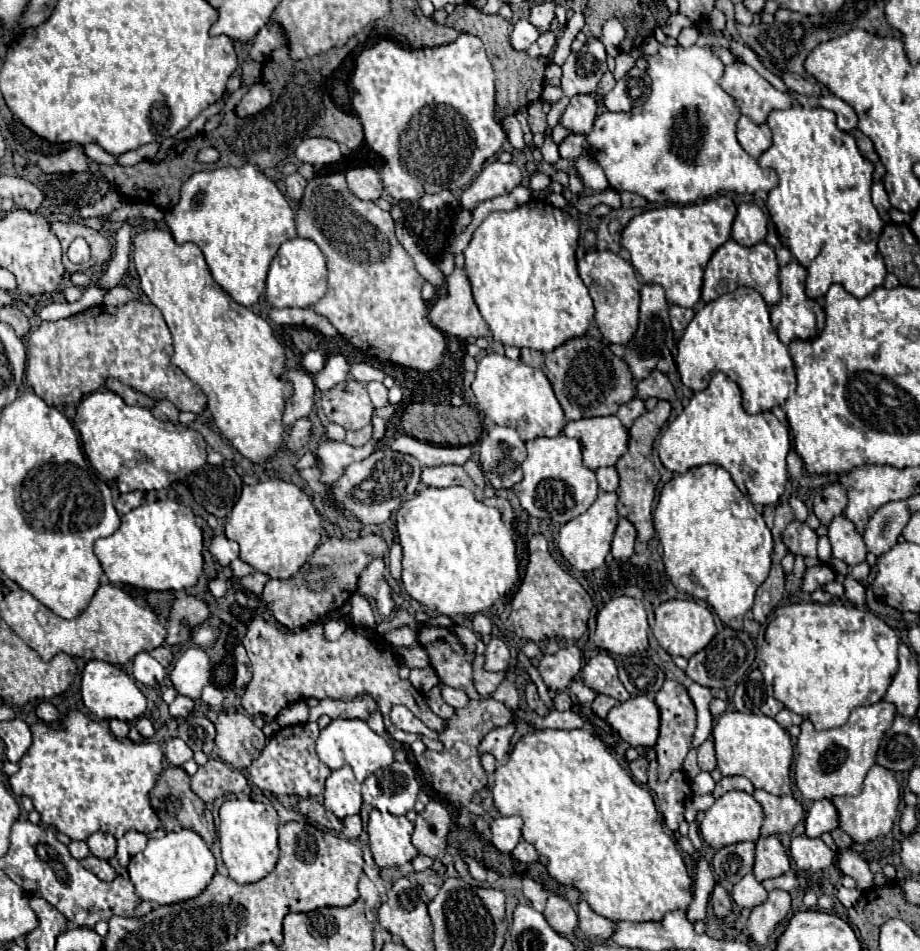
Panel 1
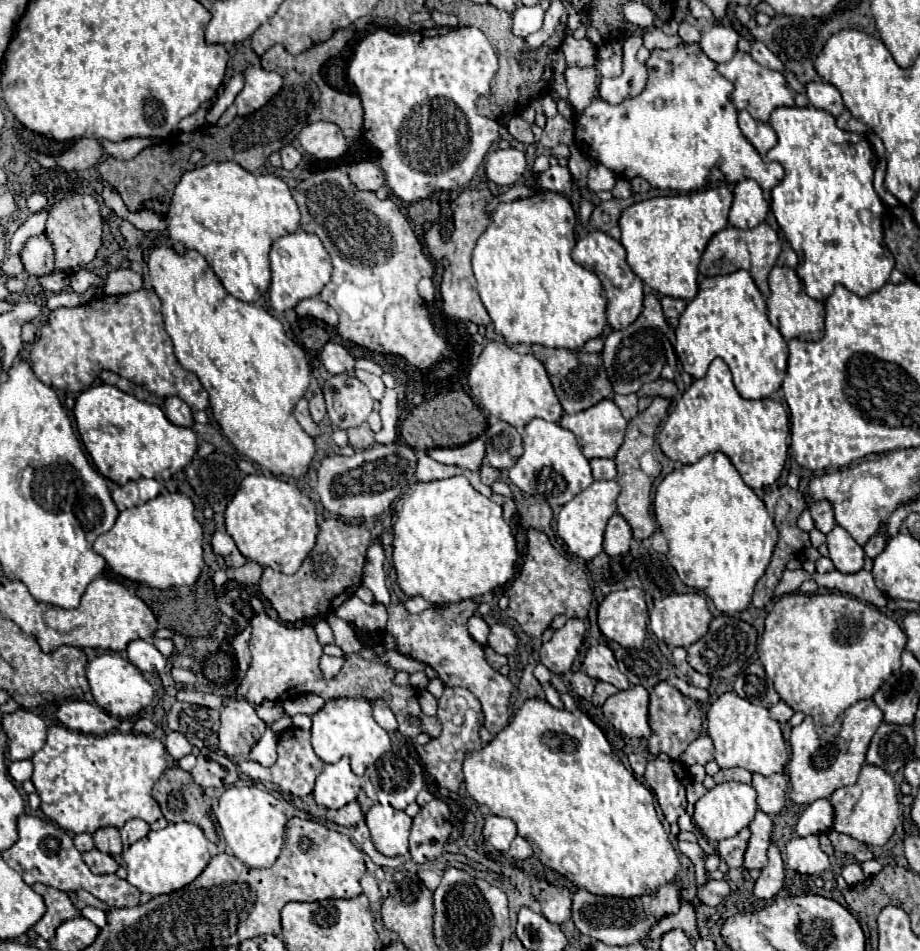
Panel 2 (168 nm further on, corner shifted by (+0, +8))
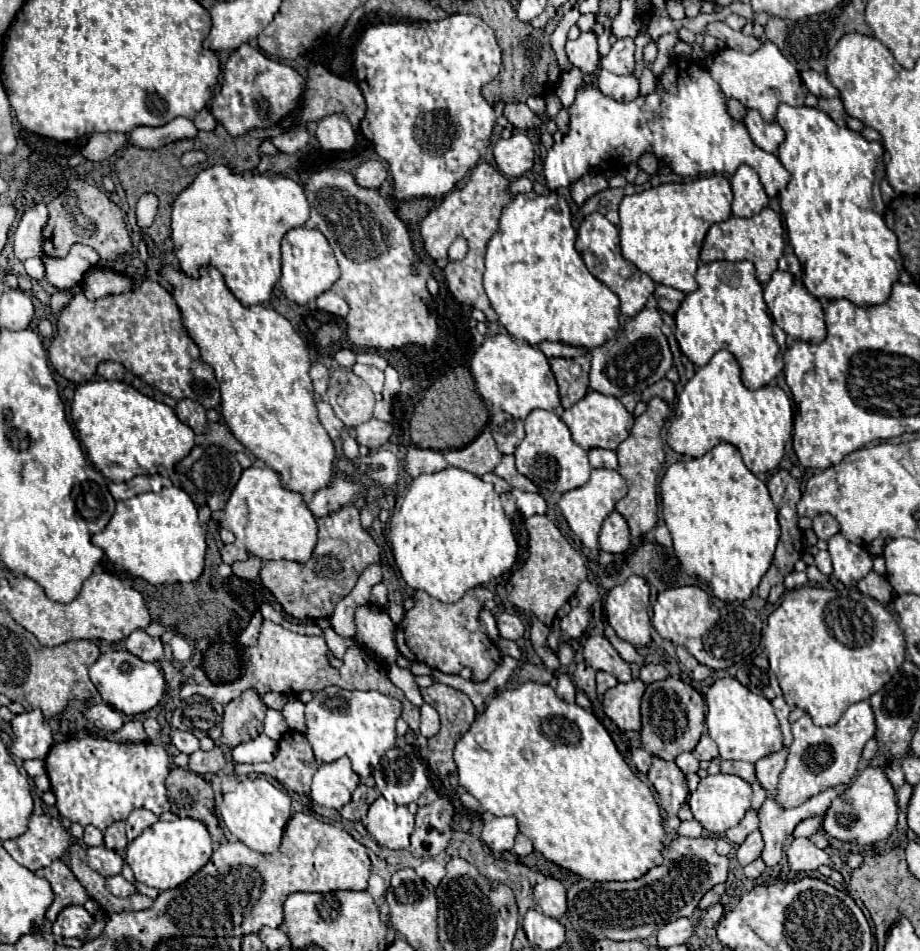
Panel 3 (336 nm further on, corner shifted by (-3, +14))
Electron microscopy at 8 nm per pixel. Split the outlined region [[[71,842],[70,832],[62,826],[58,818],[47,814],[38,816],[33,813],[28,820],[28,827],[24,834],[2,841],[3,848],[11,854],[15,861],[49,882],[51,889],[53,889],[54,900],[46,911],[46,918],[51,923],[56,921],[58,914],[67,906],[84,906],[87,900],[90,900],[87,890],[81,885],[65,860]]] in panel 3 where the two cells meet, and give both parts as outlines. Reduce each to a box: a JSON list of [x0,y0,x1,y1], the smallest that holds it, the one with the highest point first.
[[2,813,71,873],[34,858,90,923]]

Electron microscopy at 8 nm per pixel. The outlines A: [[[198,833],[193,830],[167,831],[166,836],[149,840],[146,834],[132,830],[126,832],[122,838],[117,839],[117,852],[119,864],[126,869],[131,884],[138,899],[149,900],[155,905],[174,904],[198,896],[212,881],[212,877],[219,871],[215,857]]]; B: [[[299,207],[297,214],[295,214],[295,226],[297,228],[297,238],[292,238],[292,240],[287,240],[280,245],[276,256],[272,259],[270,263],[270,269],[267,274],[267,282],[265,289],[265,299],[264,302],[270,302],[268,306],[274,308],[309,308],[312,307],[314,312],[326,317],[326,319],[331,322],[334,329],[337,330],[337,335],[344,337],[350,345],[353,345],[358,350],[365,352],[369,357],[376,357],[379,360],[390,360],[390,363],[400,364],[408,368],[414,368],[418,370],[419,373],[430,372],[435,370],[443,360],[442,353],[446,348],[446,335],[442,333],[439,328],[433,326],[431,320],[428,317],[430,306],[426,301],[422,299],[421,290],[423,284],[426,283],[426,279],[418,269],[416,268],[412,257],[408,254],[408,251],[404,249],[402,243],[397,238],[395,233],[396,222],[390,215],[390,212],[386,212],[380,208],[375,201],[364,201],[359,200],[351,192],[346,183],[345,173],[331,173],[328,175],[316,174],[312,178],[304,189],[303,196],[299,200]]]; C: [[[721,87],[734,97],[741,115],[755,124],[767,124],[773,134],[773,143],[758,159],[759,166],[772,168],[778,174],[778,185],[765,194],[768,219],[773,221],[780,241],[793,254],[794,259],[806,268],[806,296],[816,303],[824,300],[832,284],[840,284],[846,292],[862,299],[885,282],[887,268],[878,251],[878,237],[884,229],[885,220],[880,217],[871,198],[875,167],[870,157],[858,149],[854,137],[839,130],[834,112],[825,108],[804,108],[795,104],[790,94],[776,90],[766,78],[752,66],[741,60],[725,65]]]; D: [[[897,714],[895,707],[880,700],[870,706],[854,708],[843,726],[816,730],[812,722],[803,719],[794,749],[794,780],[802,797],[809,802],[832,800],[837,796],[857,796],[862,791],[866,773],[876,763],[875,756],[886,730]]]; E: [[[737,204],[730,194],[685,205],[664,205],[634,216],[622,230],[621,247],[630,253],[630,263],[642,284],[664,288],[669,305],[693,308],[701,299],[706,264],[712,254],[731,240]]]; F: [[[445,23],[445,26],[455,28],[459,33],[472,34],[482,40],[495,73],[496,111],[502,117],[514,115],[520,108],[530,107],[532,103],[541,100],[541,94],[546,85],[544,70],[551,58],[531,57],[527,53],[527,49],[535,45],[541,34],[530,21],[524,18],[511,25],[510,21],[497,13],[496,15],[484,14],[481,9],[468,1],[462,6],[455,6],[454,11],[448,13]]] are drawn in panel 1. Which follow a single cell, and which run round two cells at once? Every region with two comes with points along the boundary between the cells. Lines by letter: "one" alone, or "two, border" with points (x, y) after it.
A: two, border (148, 839), (142, 849), (127, 862), (126, 869)
B: two, border (297, 237), (311, 239), (322, 252), (325, 259), (326, 290), (311, 306)
C: two, border (794, 103), (786, 108), (774, 109), (767, 116), (765, 122)
D: one
E: one
F: two, border (512, 25), (509, 35), (510, 44), (516, 49), (526, 51)

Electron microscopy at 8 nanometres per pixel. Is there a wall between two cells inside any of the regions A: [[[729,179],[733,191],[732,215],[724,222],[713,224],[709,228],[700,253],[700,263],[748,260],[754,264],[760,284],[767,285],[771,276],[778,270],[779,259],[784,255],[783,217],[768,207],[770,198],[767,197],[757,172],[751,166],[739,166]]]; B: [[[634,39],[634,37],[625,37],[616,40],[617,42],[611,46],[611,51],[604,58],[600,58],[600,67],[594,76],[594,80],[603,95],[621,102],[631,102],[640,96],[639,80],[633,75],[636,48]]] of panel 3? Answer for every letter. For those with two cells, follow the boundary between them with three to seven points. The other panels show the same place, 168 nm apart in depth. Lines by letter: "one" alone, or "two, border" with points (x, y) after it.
A: two, border (767, 207), (763, 207), (749, 217), (732, 215)
B: two, border (599, 69), (608, 69), (618, 74), (632, 73)

